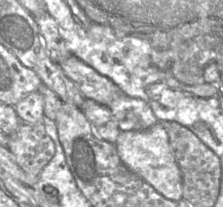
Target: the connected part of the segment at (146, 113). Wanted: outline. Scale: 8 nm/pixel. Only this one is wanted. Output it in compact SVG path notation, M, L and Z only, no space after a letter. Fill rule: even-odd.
M122 95L107 106L117 120L120 131L139 131L158 122L152 108L144 100Z

